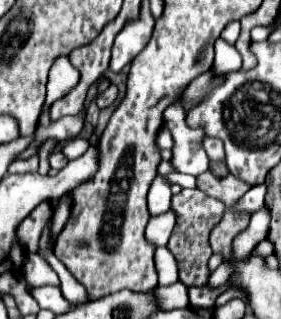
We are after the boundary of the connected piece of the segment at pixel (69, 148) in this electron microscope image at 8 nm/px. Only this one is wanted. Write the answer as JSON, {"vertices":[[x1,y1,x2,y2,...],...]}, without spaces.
{"vertices":[[73,138,73,140,69,140,69,142,63,144,61,152,67,158,73,160,73,158,79,158,83,154,83,150,87,150,87,148,89,148,89,140,85,140,85,138]]}

